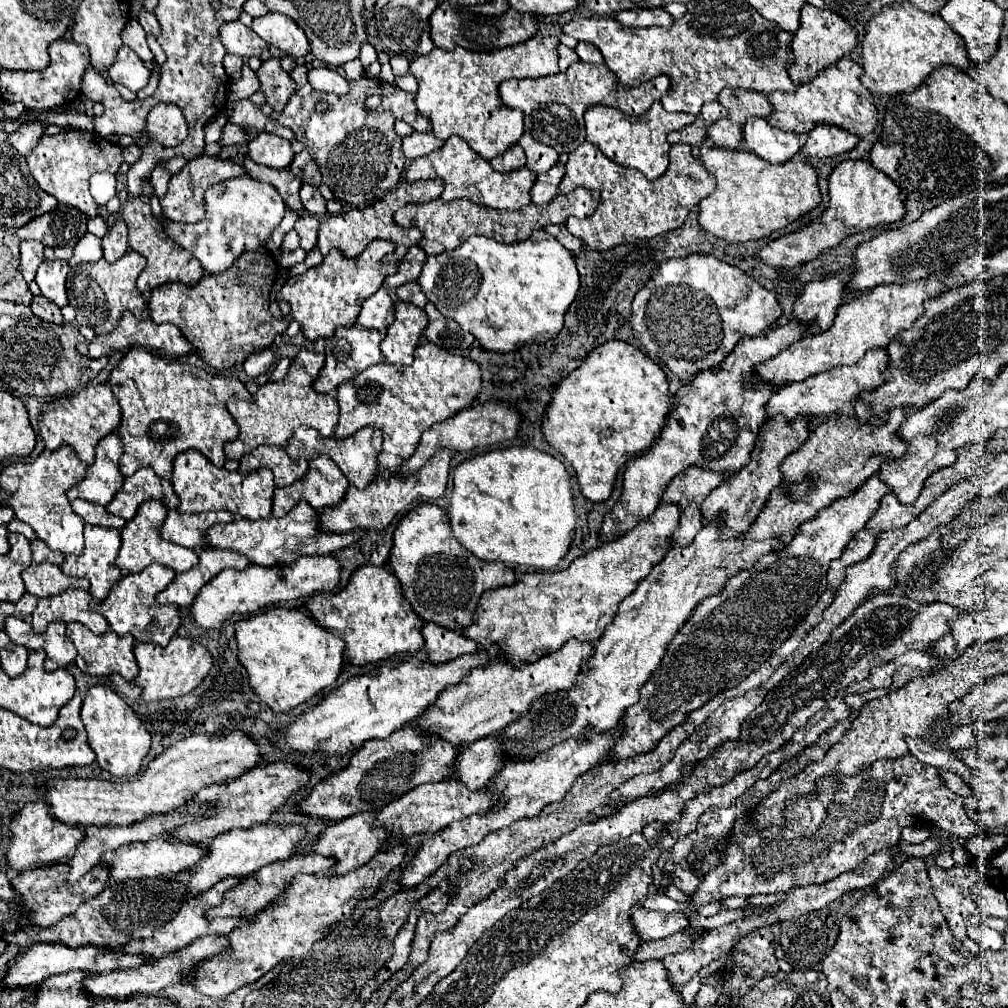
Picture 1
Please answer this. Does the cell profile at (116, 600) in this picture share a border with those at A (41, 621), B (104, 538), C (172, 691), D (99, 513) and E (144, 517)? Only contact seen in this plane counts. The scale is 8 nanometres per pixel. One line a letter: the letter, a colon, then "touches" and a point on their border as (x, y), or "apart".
A: touches (103, 616)
B: touches (110, 588)
C: touches (156, 643)
D: apart
E: touches (149, 565)

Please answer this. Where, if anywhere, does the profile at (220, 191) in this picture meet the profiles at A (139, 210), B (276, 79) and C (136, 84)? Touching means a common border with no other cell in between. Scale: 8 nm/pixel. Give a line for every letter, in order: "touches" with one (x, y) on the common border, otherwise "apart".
A: touches (183, 248)
B: apart
C: apart

